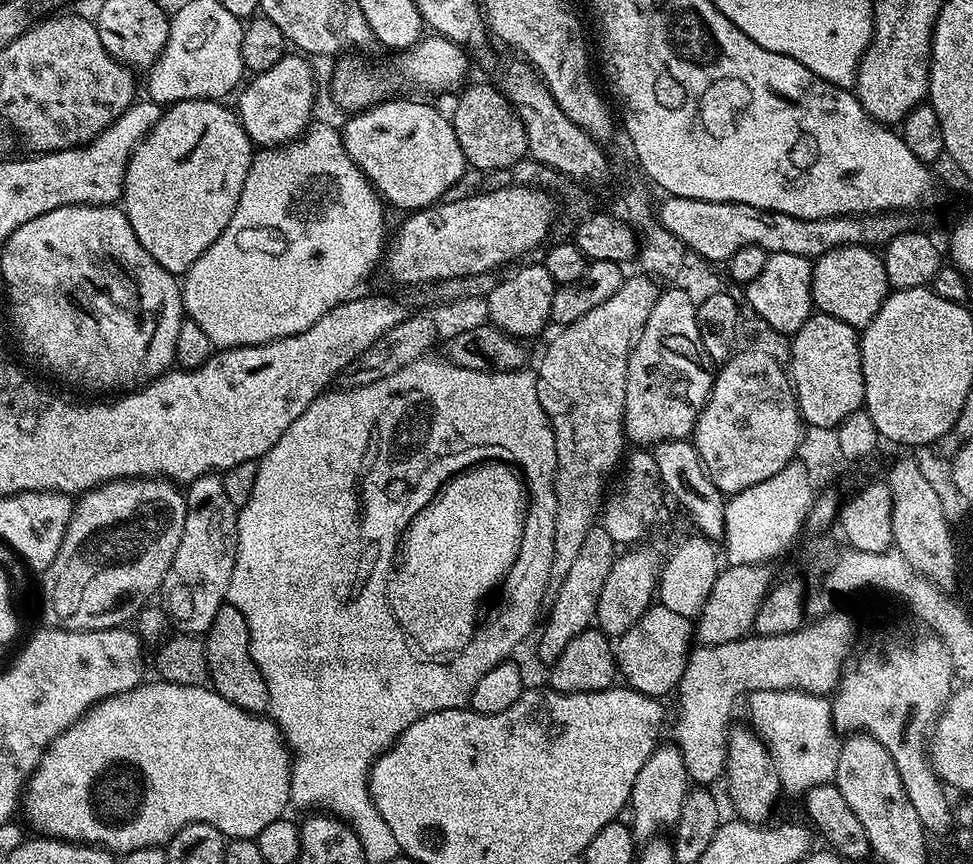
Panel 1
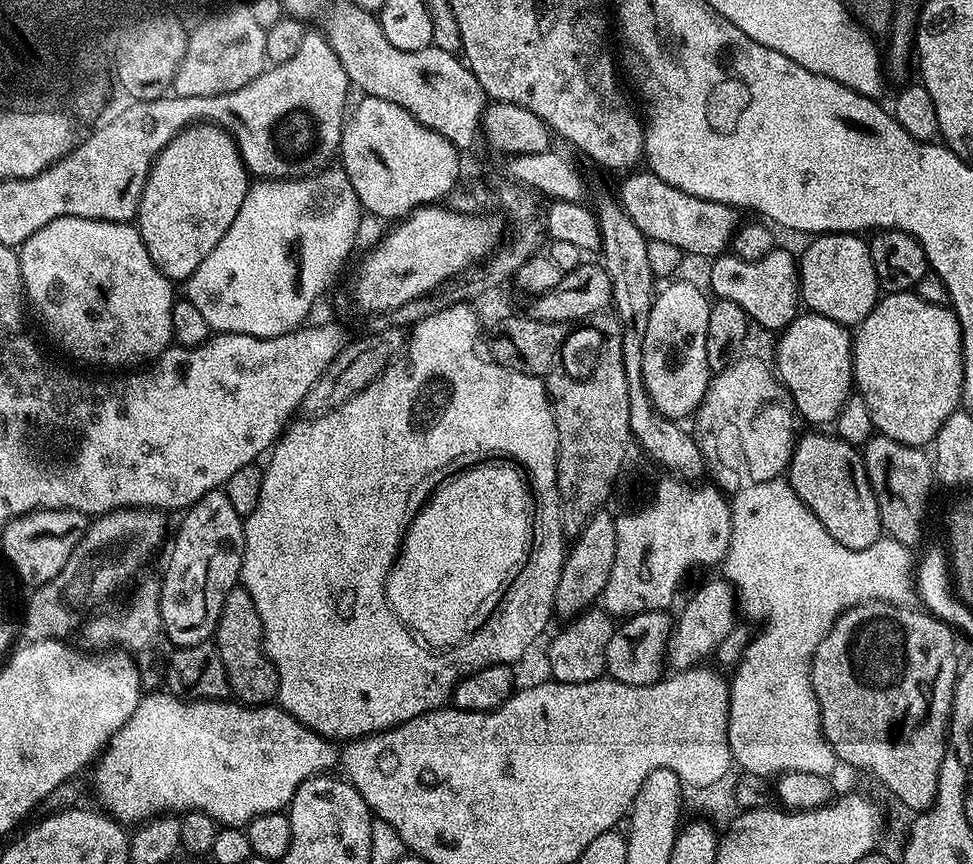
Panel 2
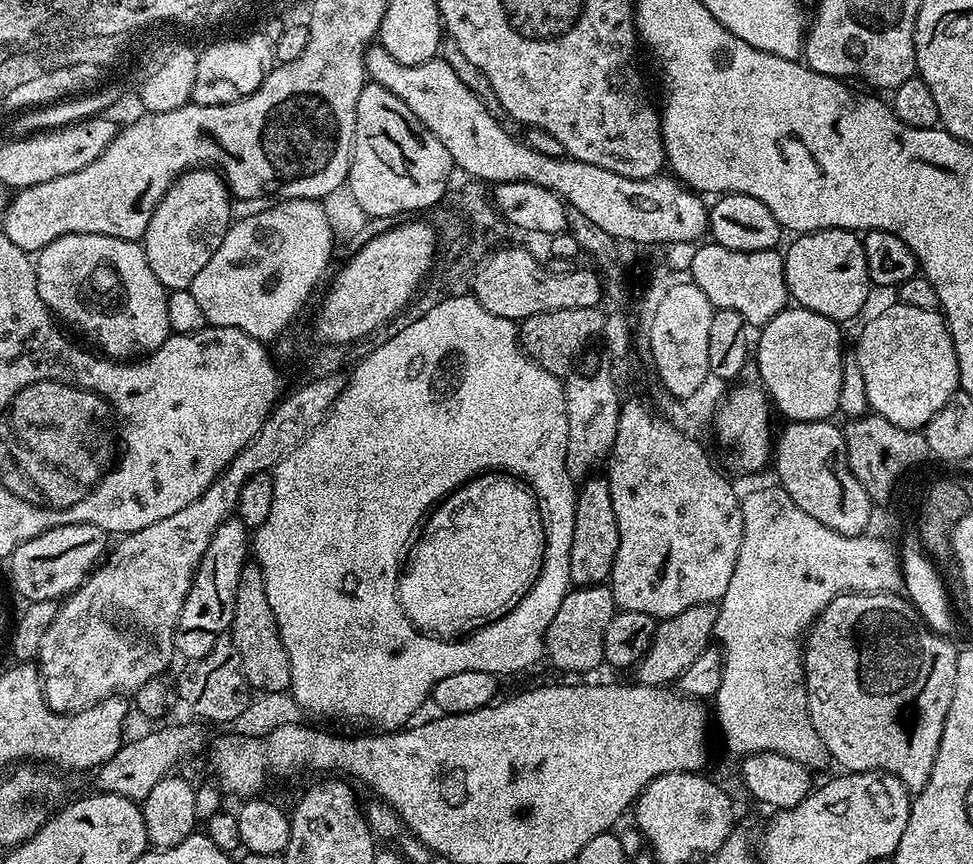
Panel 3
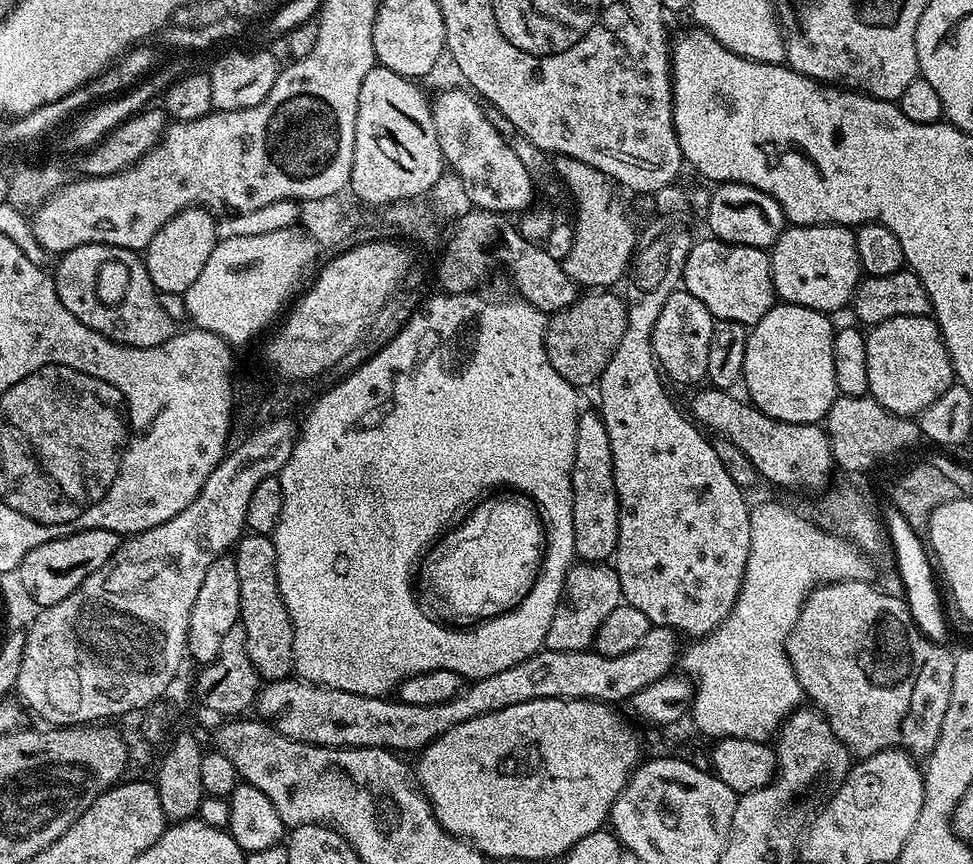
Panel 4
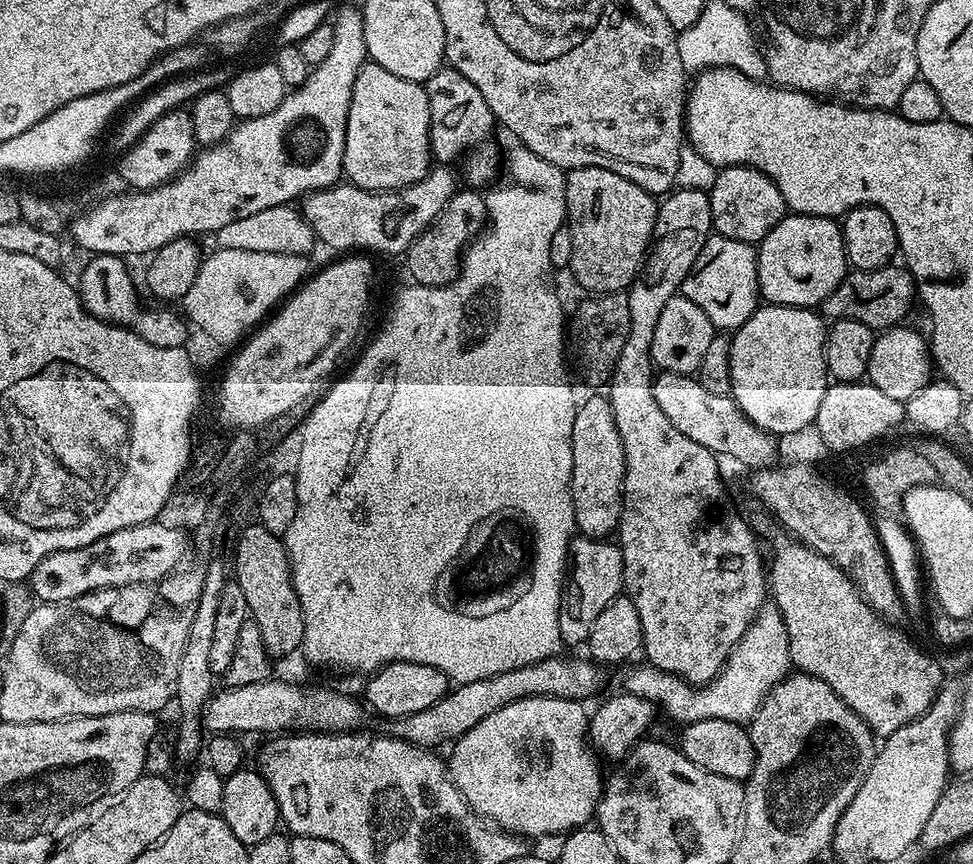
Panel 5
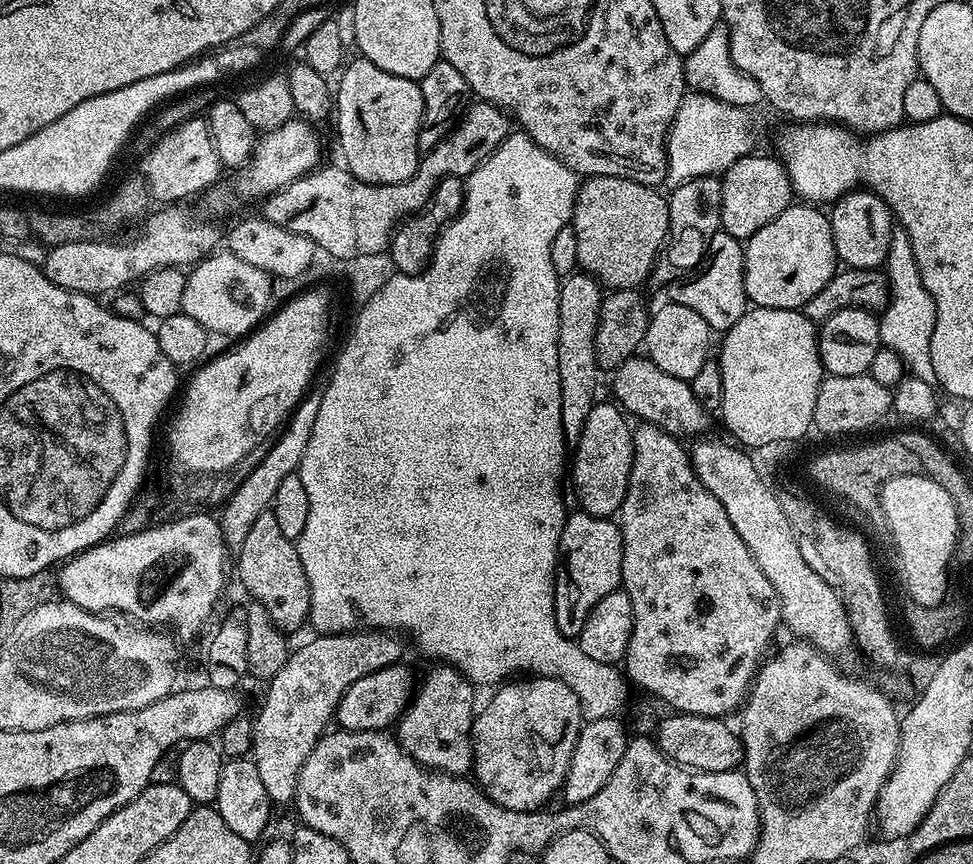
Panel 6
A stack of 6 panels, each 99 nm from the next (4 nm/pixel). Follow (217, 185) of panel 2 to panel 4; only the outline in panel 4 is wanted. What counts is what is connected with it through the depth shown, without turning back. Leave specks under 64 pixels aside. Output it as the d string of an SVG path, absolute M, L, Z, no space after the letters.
M199 206L188 208L166 222L166 226L162 226L162 230L150 238L147 248L143 249L142 259L157 293L170 291L171 294L180 294L194 286L210 254L214 254L218 239L216 222L217 217L211 211Z

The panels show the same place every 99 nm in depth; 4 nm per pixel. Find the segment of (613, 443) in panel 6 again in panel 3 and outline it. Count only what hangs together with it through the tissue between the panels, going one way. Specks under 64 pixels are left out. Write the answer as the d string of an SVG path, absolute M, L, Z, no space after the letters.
M605 477L585 479L577 491L575 518L571 521L572 545L568 548L566 571L569 581L576 586L605 583L612 575L614 558L618 550L618 524L610 501L608 481Z

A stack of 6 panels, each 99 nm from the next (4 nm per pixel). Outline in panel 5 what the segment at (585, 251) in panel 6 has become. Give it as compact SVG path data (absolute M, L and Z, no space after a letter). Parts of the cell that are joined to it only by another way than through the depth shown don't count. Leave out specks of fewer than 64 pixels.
M598 166L567 169L564 172L564 189L568 203L566 227L574 238L570 273L588 294L623 293L640 273L640 265L653 241L657 197L630 182L630 178L622 178L622 174L614 174L614 170L602 170Z

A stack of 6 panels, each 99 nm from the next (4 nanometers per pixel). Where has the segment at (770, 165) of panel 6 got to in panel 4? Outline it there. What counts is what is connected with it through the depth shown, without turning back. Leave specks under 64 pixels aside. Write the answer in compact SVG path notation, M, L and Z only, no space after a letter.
M722 184L712 192L706 209L708 228L713 237L726 243L751 248L771 249L784 233L786 221L782 206L770 194L762 194L749 184Z

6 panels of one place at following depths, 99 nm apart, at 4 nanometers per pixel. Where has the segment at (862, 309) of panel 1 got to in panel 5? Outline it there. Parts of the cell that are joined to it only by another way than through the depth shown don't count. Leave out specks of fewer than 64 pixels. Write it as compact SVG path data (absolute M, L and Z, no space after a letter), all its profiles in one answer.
M785 214L774 226L774 230L770 230L770 234L766 234L766 238L760 241L756 254L756 261L758 262L758 282L760 283L761 297L763 297L767 303L781 304L782 306L790 306L791 308L815 309L817 306L823 305L824 300L830 294L834 294L834 290L844 281L844 277L847 276L850 271L848 255L844 249L843 227L841 227L841 225L830 216L801 216L799 214Z

